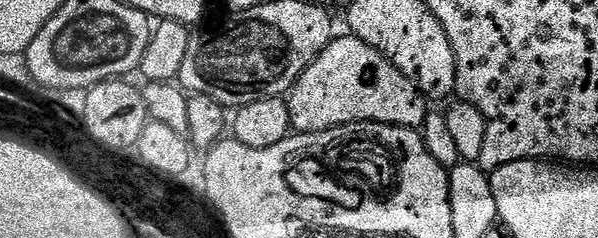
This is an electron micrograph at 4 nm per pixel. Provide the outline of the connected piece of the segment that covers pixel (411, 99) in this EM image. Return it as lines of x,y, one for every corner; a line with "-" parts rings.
351,34
337,35
296,79
286,99
297,133
325,132
343,124
378,122
419,129
430,111
424,93
374,46

